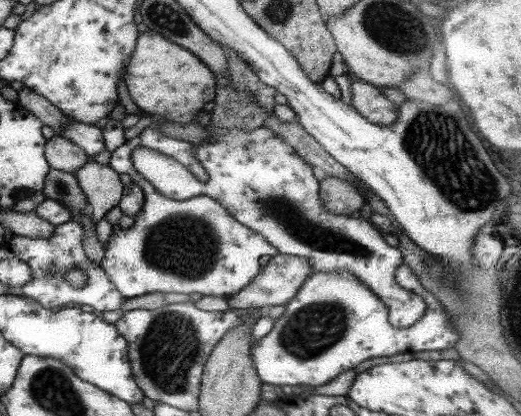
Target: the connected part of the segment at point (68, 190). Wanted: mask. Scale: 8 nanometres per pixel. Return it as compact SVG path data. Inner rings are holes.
M50 168L40 191L47 200L55 200L62 205L70 213L71 221L80 224L78 219L88 214L87 200L72 173Z

